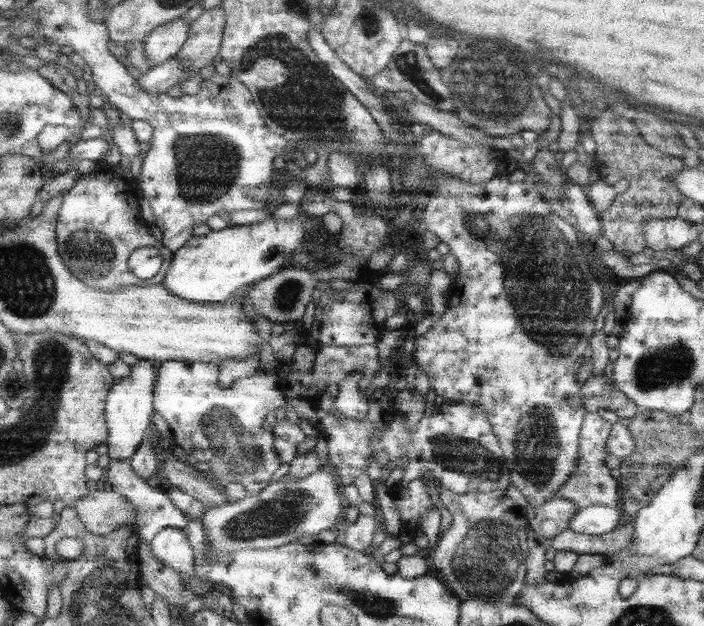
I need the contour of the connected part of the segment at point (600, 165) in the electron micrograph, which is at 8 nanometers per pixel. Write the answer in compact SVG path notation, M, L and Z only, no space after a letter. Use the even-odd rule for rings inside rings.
M607 108L602 114L590 119L586 131L596 144L595 167L602 180L614 185L622 177L628 178L628 188L615 196L612 205L599 213L601 236L612 242L614 250L629 260L632 254L642 252L646 246L643 226L652 219L678 217L681 194L673 183L673 176L684 163L681 158L659 152L649 146L639 134L632 120L617 116ZM616 168L616 170L614 170Z

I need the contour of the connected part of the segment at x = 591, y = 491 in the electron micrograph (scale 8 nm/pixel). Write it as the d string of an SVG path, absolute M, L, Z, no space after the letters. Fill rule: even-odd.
M597 412L586 413L579 432L579 461L576 472L562 485L558 496L575 502L579 508L592 505L618 507L621 499L619 482L610 475L610 469L604 462L607 455L606 441L611 431L611 424Z

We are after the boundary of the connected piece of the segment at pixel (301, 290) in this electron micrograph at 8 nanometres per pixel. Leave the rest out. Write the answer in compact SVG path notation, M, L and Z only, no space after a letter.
M286 266L277 273L272 273L264 281L258 281L247 289L245 299L252 304L252 308L260 314L269 318L277 324L286 322L299 322L305 313L307 304L312 299L313 290L315 290L318 279L310 270L295 269L292 266Z

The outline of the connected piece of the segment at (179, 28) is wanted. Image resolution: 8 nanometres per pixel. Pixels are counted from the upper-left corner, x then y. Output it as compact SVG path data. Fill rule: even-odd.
M183 18L159 26L147 38L147 55L153 62L152 68L162 66L178 56L182 47L188 42L191 24Z

